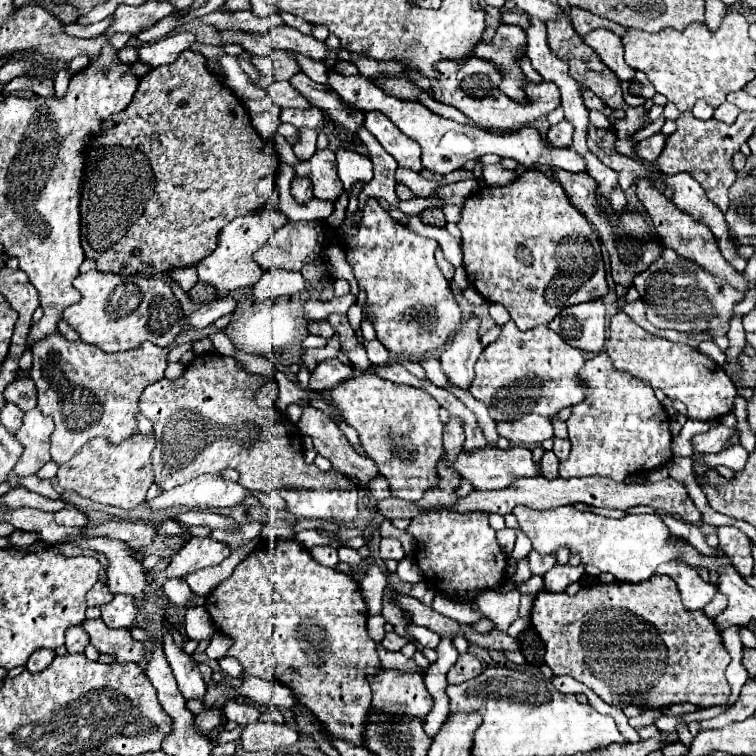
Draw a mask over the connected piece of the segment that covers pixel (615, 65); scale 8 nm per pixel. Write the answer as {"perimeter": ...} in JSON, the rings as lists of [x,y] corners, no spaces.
{"perimeter":[[[596,28],[590,34],[584,36],[584,42],[594,48],[594,52],[600,56],[600,60],[624,82],[634,78],[634,70],[624,62],[624,46],[620,36],[606,28]]]}

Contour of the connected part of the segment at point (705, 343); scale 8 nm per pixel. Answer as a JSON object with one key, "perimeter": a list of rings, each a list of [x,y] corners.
{"perimeter":[[[703,340],[699,346],[698,350],[703,354],[707,355],[709,358],[714,360],[718,366],[723,366],[726,360],[725,353],[722,352],[718,346],[711,340]]]}

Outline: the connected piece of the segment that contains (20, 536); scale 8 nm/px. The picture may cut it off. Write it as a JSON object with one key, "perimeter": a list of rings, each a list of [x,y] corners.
{"perimeter":[[[14,530],[14,534],[10,536],[10,544],[14,546],[14,548],[28,548],[28,546],[32,546],[34,542],[38,542],[40,540],[40,536],[38,534],[34,534],[34,532],[24,532],[24,530]]]}

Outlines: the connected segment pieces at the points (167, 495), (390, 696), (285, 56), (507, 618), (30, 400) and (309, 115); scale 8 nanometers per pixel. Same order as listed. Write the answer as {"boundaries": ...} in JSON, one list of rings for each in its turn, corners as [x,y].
{"boundaries":[[[[212,474],[212,476],[198,476],[168,492],[162,492],[148,504],[150,508],[186,506],[186,508],[206,510],[206,508],[238,506],[248,496],[250,492],[242,488],[238,482],[230,482],[218,474]]],[[[380,670],[380,674],[370,678],[370,686],[374,692],[372,708],[420,718],[432,710],[432,698],[418,672]]],[[[272,50],[270,58],[272,58],[272,62],[274,62],[274,78],[276,78],[276,80],[290,80],[294,74],[300,72],[300,66],[298,66],[296,60],[290,56],[290,52]]],[[[513,590],[508,594],[496,594],[496,592],[482,592],[476,596],[476,604],[482,610],[486,618],[496,622],[496,628],[506,632],[508,626],[516,620],[518,616],[518,606],[520,606],[520,592]]],[[[30,378],[8,384],[8,388],[4,390],[4,398],[6,402],[14,402],[16,406],[20,406],[24,412],[36,408],[36,388]]],[[[282,108],[280,110],[280,122],[288,122],[296,128],[316,128],[316,130],[320,130],[324,126],[324,114],[318,108],[310,108],[310,110]]]]}

